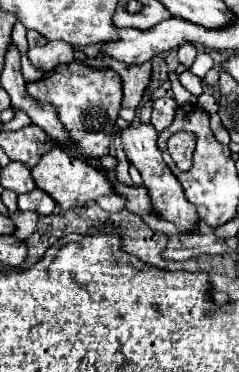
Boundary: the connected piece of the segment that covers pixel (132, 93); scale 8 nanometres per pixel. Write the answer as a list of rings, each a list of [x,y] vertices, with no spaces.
[[[102,57],[104,63],[114,69],[124,83],[124,99],[122,99],[122,107],[132,107],[136,109],[138,103],[142,101],[142,95],[150,83],[150,75],[152,75],[152,63],[144,63],[144,65],[124,65],[120,61],[108,61],[108,57]]]

